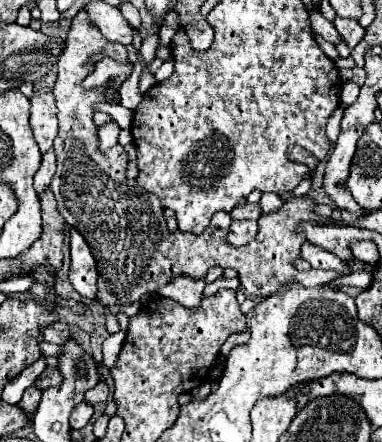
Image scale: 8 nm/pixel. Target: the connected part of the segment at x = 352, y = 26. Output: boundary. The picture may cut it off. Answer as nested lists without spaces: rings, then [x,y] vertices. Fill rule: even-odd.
[[[336,16],[333,23],[350,50],[363,39],[365,30],[358,21]]]

